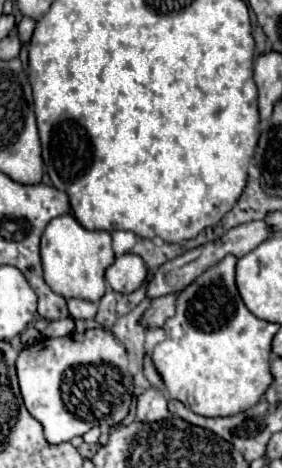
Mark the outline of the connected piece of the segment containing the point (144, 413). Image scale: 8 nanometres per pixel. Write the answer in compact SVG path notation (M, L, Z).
M148 388L144 394L138 396L138 418L142 422L156 422L166 420L170 416L166 408L166 398L160 390Z

